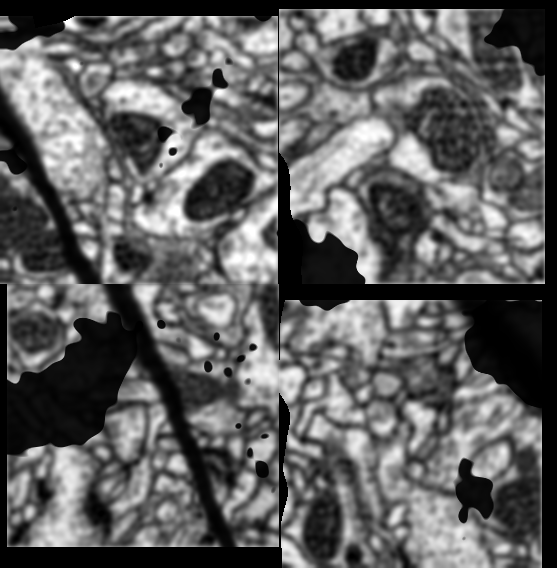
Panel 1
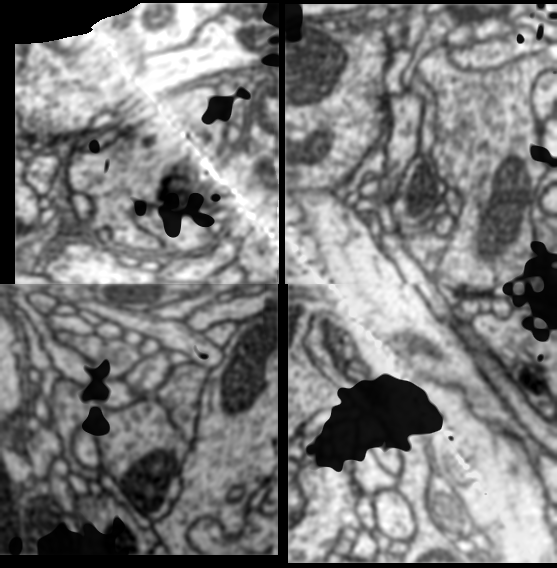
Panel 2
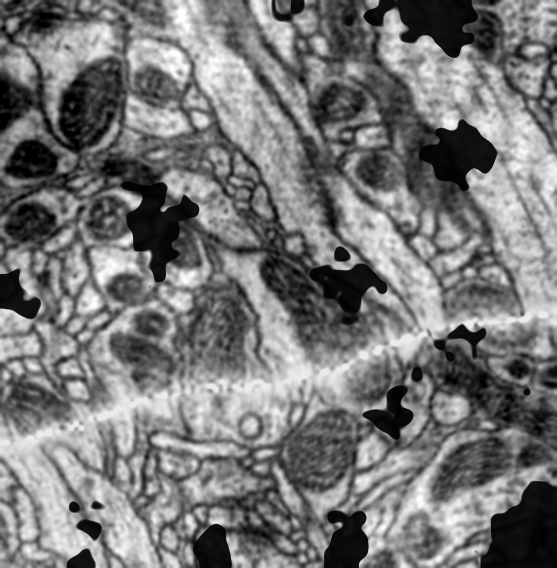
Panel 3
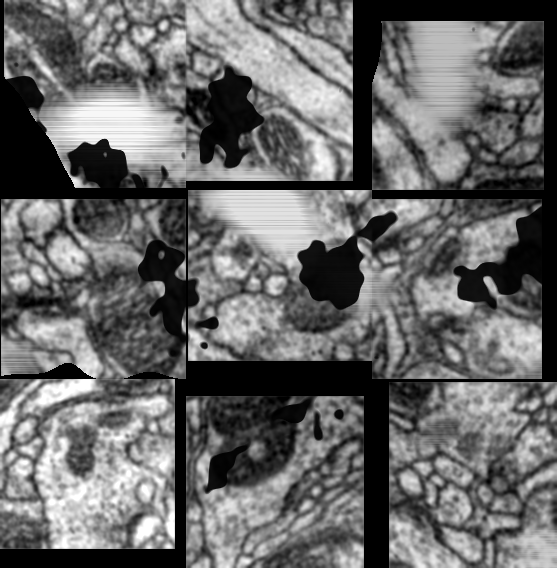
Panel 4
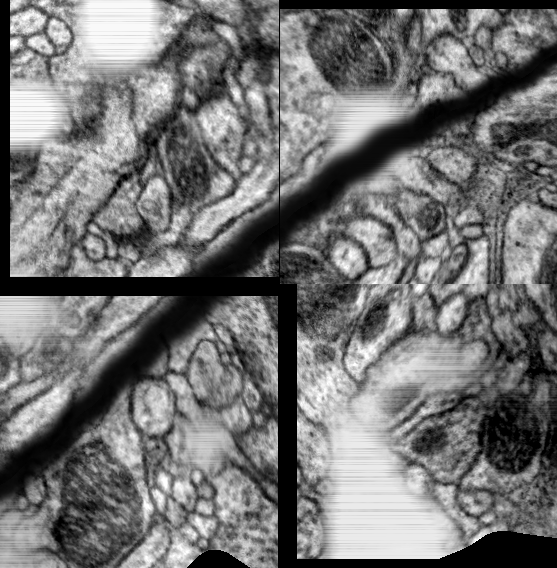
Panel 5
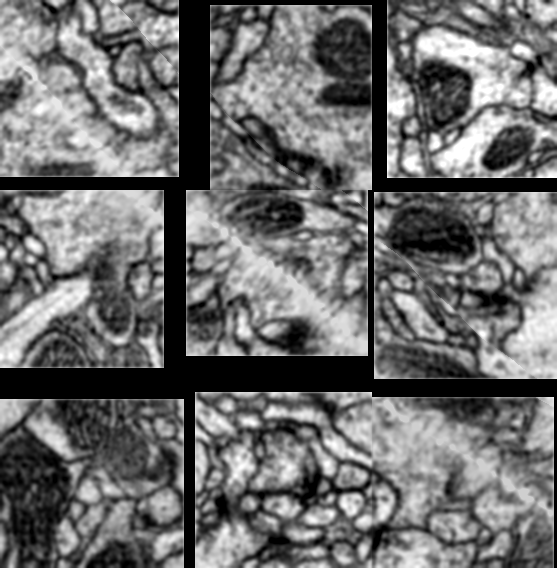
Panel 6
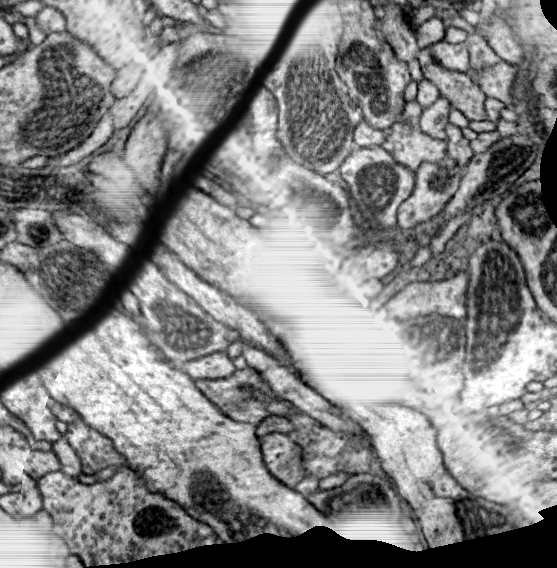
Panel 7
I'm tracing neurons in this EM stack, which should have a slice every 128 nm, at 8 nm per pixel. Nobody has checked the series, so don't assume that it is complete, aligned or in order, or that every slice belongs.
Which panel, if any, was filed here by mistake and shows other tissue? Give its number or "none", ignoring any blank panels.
none

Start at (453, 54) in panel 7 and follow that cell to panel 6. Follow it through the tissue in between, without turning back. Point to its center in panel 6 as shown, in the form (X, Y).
(414, 315)

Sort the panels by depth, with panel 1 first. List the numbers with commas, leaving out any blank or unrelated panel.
1, 6, 4, 2, 5, 7, 3

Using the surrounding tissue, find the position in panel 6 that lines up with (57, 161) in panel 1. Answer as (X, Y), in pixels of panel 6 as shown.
(365, 153)

